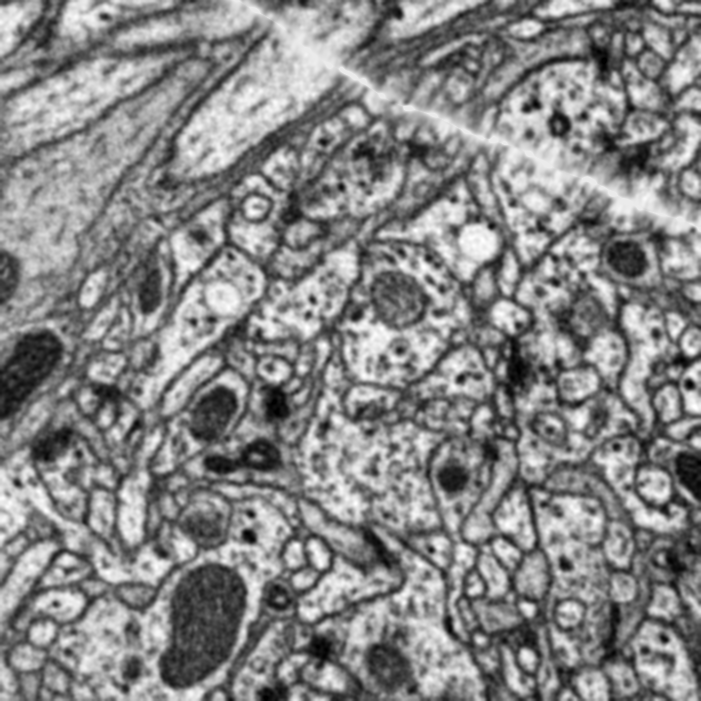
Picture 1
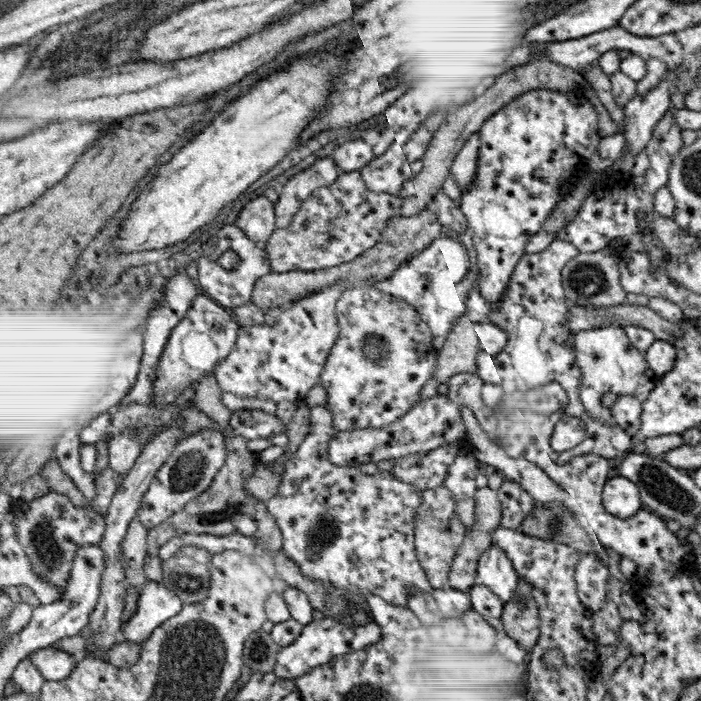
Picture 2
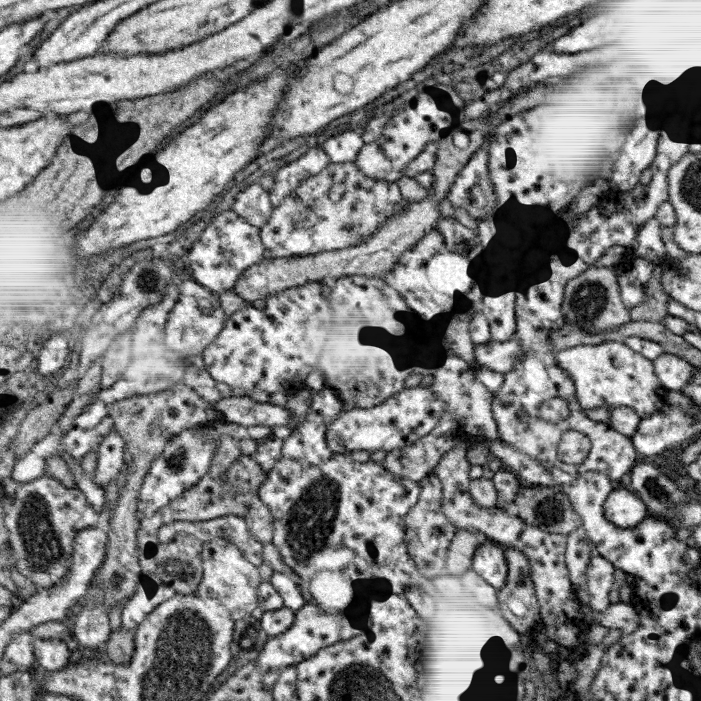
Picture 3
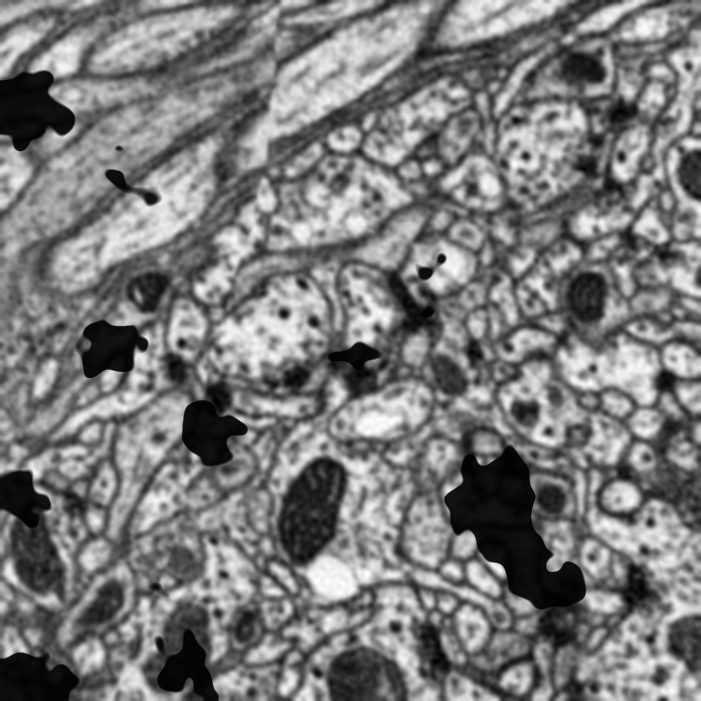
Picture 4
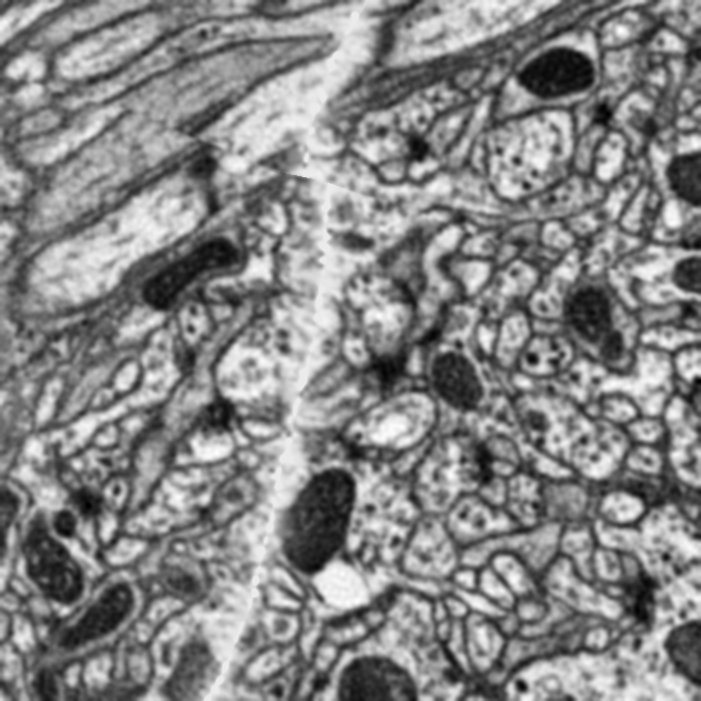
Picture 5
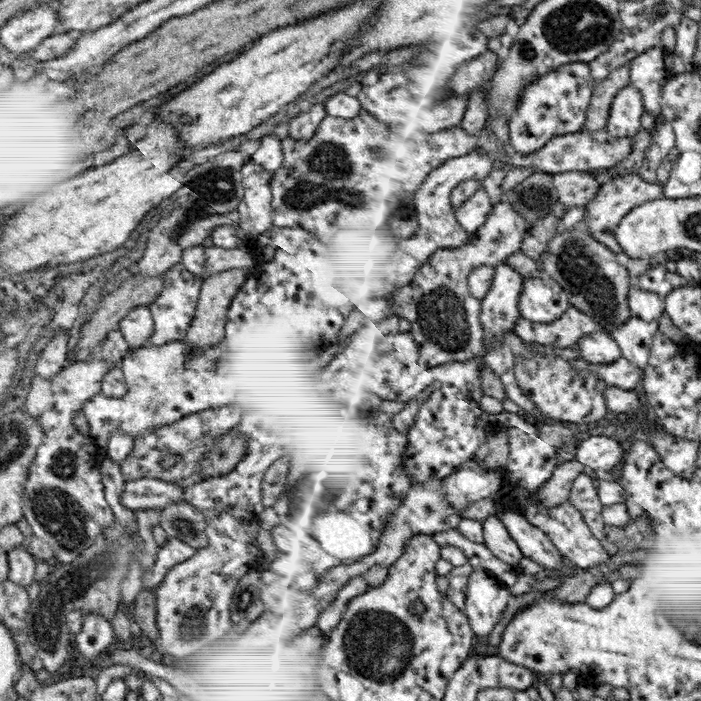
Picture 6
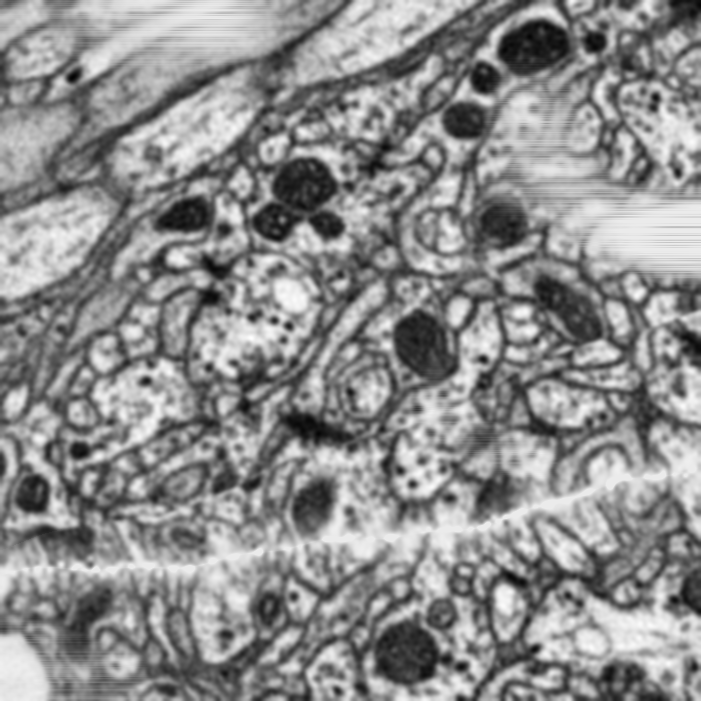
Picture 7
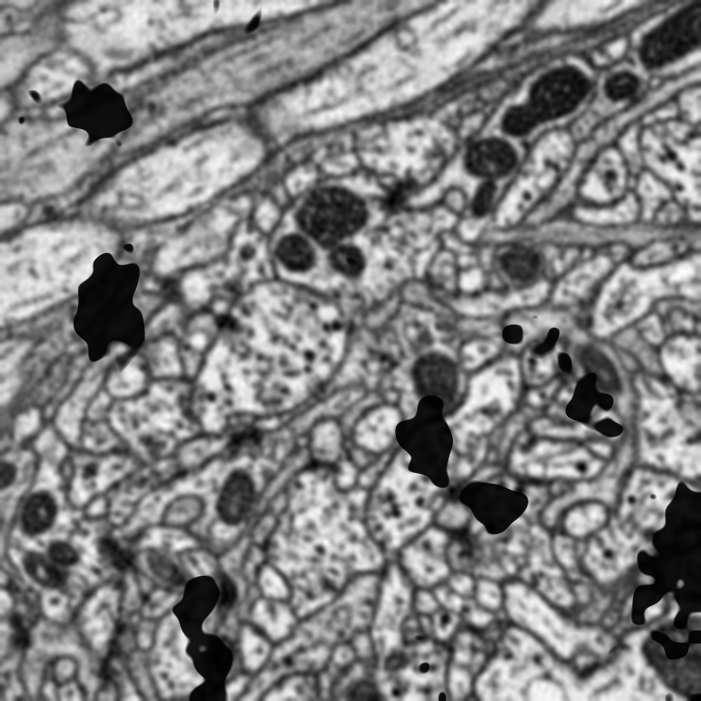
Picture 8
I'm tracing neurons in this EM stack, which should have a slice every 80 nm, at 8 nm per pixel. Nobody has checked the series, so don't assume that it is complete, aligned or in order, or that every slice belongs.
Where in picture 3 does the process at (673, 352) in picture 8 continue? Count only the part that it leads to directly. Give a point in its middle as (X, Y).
(675, 373)

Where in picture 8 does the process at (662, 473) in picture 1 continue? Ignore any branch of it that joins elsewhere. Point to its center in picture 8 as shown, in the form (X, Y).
(584, 520)

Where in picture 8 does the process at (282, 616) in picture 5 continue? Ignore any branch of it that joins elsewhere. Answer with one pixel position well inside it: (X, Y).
(255, 648)

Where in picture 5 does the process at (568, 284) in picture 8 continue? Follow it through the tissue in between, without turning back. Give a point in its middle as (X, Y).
(612, 242)

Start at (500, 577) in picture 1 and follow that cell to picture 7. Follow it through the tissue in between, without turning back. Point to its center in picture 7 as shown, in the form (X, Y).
(512, 603)

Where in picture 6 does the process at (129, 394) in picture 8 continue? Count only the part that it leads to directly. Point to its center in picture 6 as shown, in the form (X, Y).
(138, 326)

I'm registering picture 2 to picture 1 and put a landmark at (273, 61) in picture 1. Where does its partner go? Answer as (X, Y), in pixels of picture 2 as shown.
(246, 114)

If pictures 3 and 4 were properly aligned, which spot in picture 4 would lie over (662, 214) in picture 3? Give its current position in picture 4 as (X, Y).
(665, 202)

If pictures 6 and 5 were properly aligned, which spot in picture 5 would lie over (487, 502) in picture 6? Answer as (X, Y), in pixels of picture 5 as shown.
(482, 549)

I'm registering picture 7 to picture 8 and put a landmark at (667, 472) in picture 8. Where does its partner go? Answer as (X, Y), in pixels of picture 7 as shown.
(681, 416)

